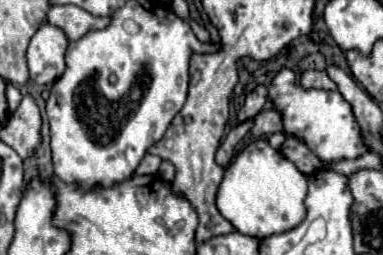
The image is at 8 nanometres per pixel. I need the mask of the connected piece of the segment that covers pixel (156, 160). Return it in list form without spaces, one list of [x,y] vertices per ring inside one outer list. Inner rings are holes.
[[[147,154],[147,156],[141,160],[141,164],[137,166],[135,174],[137,174],[137,176],[143,176],[143,174],[157,172],[157,170],[159,170],[159,164],[161,164],[161,158],[159,158],[159,156],[151,156],[151,154]]]

